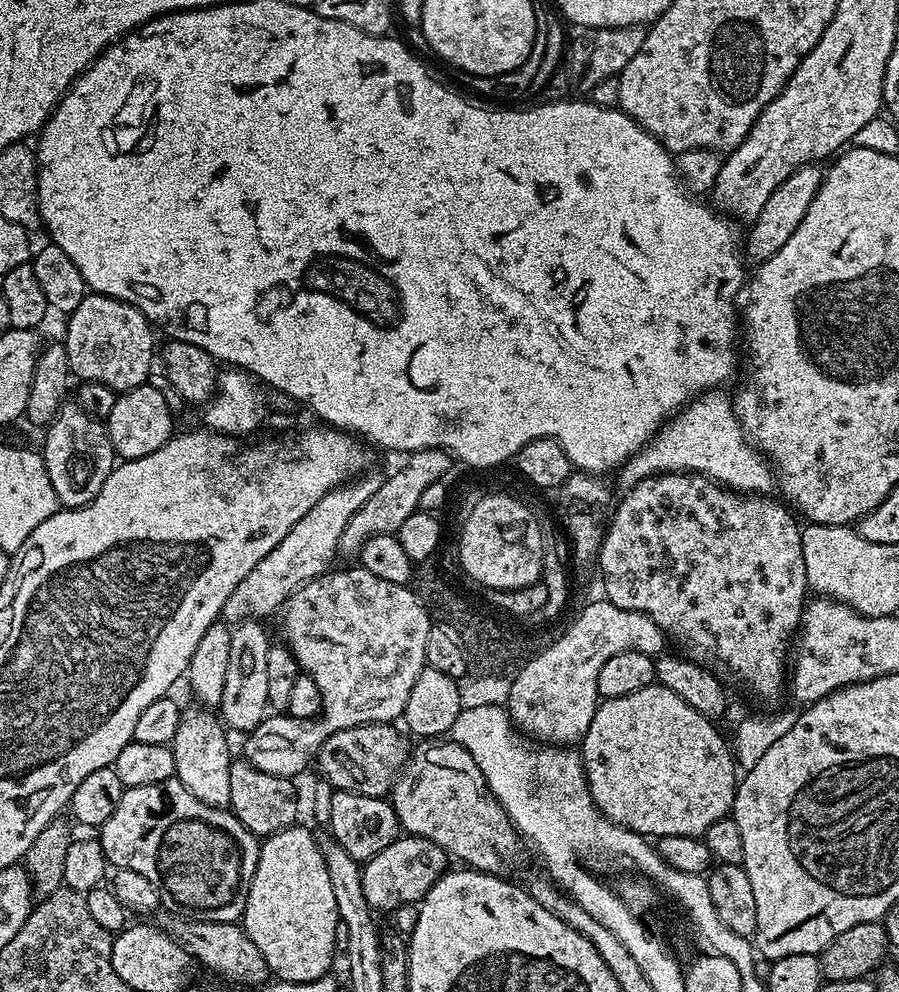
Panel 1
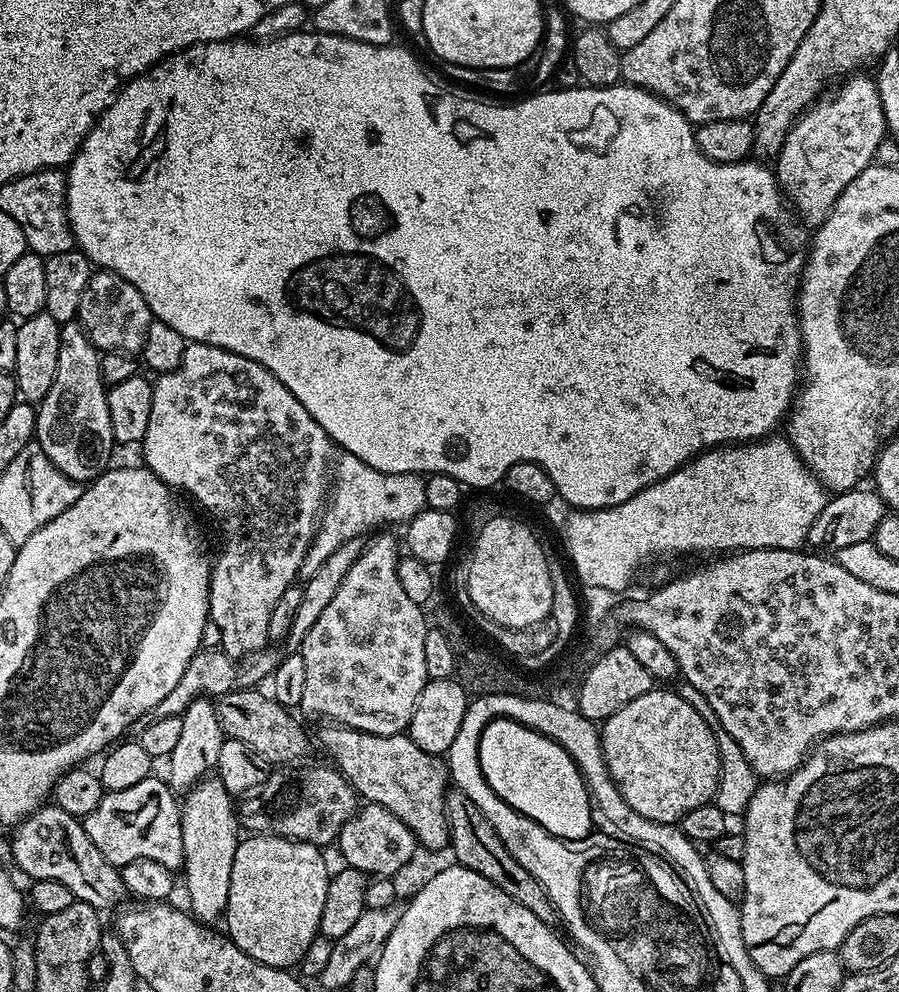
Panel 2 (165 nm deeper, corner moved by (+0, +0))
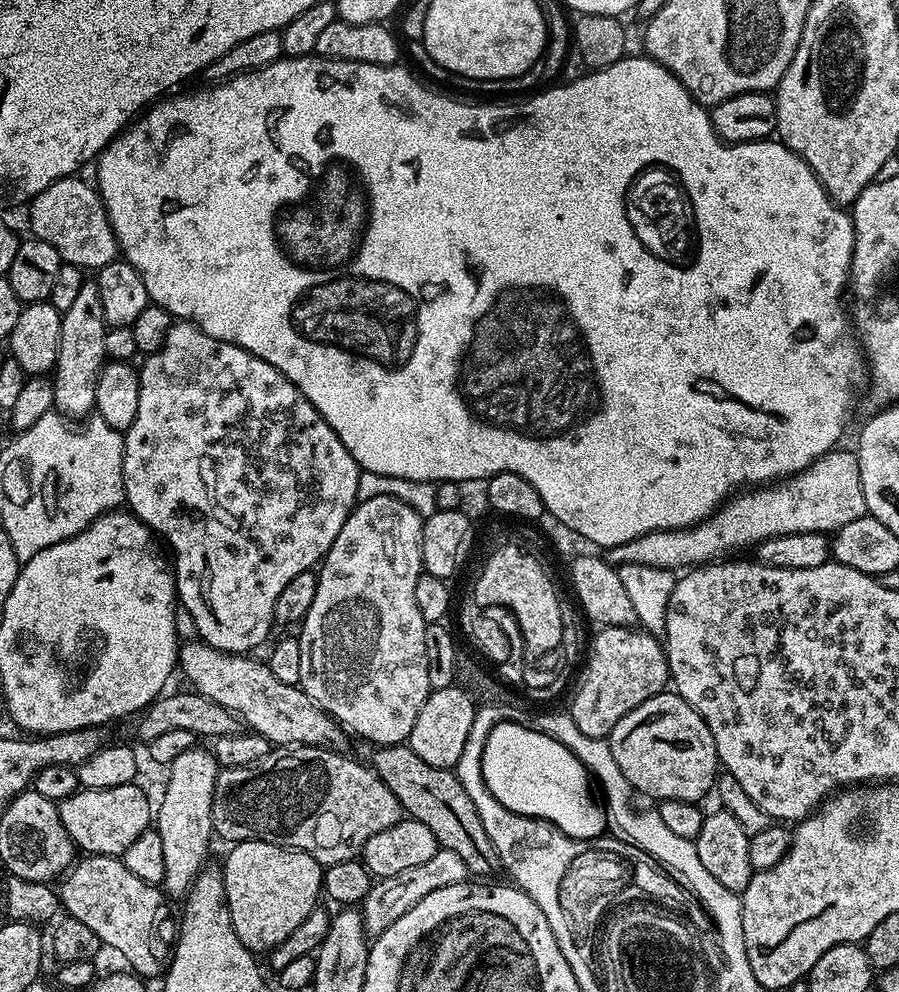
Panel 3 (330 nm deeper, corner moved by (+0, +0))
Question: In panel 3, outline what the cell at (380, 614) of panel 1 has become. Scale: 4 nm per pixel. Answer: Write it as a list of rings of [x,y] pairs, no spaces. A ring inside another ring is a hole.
[[[380,496],[359,501],[346,518],[342,530],[338,530],[338,538],[334,538],[334,546],[330,546],[330,550],[319,565],[314,603],[310,605],[306,618],[298,628],[298,639],[302,646],[302,674],[299,687],[303,688],[306,695],[322,711],[329,712],[349,733],[357,732],[362,739],[369,740],[369,745],[372,746],[405,743],[418,718],[418,710],[422,710],[430,691],[426,674],[426,638],[424,637],[426,622],[422,618],[422,610],[418,610],[417,600],[414,599],[414,590],[418,587],[418,578],[424,566],[422,562],[423,529],[424,522],[421,516],[397,497]]]

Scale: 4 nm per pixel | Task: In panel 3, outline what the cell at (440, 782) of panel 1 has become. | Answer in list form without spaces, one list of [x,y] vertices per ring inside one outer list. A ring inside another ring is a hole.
[[[181,643],[178,653],[179,675],[188,679],[187,687],[191,691],[230,710],[237,720],[265,736],[273,746],[319,746],[333,750],[345,747],[346,732],[338,721],[329,712],[322,711],[303,688],[274,678],[263,659],[255,660],[252,654],[219,652],[209,644],[195,643]]]

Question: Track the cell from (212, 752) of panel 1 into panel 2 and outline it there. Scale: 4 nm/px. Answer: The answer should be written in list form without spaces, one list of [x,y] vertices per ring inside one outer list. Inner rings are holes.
[[[205,778],[188,789],[182,800],[180,825],[184,850],[182,884],[188,887],[187,907],[197,920],[214,922],[210,920],[216,920],[219,916],[221,919],[228,907],[230,870],[234,870],[234,854],[242,839],[237,805],[219,778]]]

